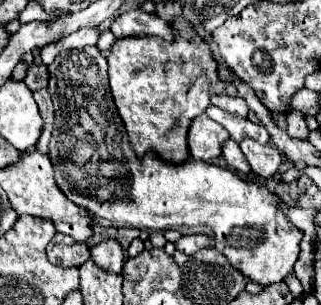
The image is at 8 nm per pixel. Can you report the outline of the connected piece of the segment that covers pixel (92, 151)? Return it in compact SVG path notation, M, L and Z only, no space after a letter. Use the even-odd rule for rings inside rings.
M97 46L61 52L61 56L57 56L49 66L49 94L55 106L55 128L49 144L49 158L55 168L55 180L71 202L89 210L93 216L133 228L167 230L183 224L207 224L213 228L213 248L217 248L243 276L261 286L279 284L293 272L293 264L299 258L299 240L303 234L281 212L279 196L259 184L241 180L233 170L217 164L189 158L185 166L169 166L167 162L157 162L157 158L151 154L145 154L145 158L135 156L127 138L127 130L111 102L107 60ZM77 96L85 96L83 108L77 106Z

